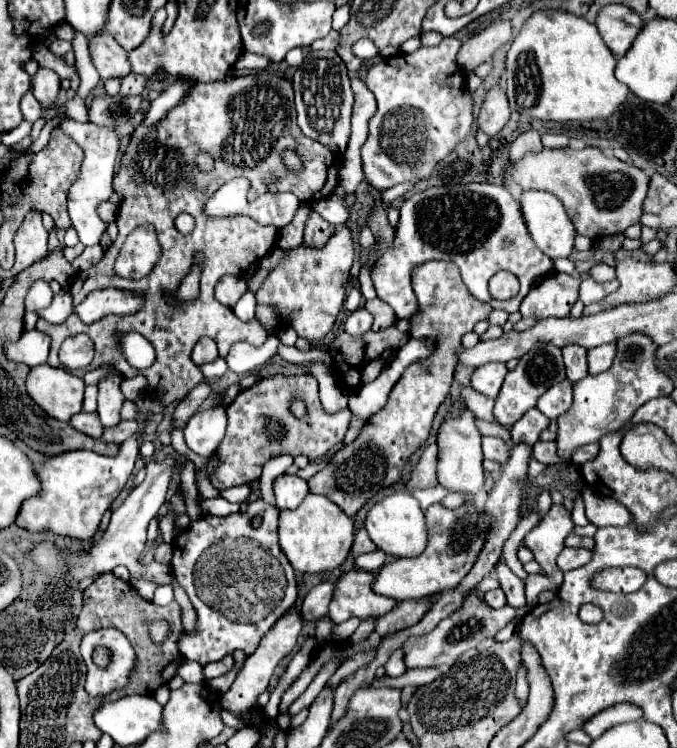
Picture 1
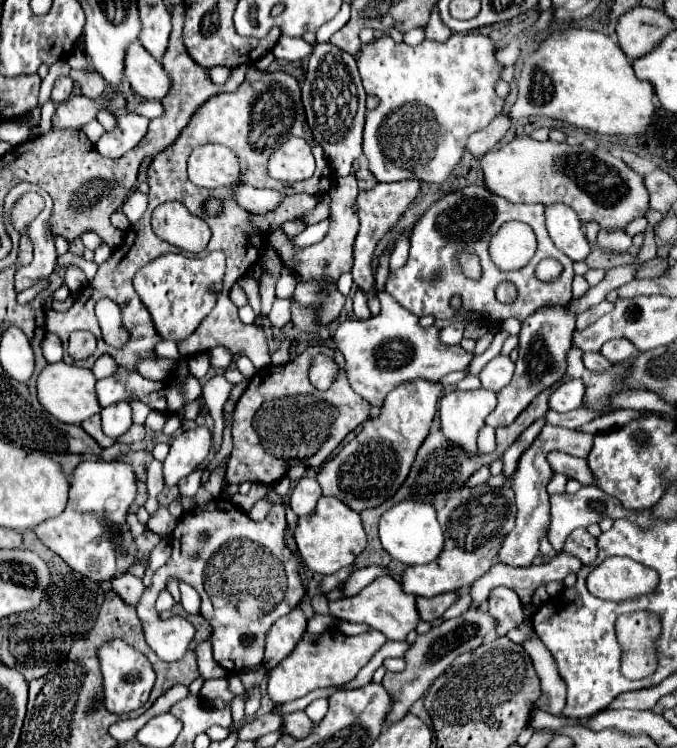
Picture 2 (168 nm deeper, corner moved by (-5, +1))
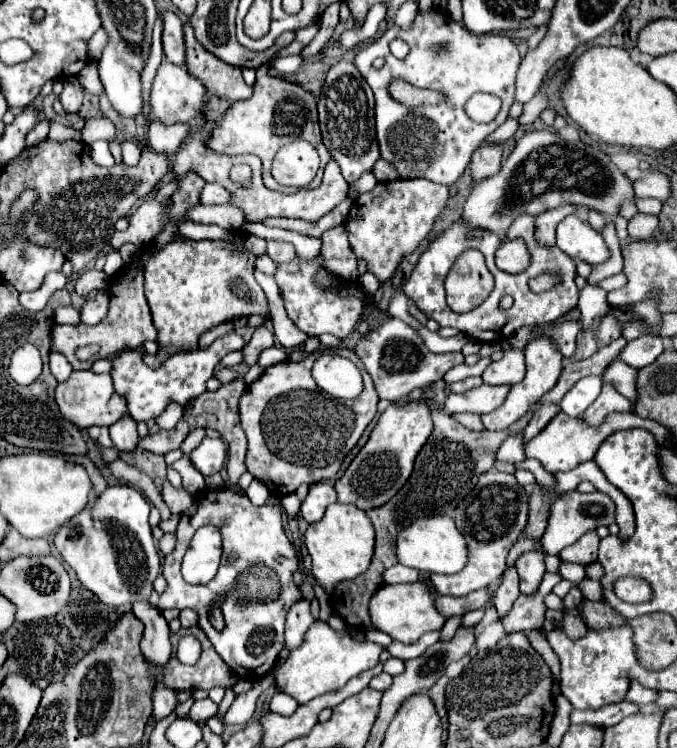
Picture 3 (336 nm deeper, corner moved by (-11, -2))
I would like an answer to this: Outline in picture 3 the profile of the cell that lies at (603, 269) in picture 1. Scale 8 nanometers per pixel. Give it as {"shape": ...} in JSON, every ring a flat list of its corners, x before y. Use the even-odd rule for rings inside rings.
{"shape":[[589,284,589,286,585,286,585,288,581,290,579,310,581,310,581,314,583,314,583,318,581,318,581,324,583,324,583,326,589,326,595,316,607,314,609,304,607,304,605,296,607,296,607,292,605,292,599,284]]}

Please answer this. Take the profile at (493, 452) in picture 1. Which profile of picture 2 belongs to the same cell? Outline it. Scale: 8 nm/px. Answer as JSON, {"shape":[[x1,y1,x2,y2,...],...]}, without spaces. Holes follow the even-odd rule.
{"shape":[[485,425,485,429,477,437,477,447,479,447,479,453,491,453,495,449,495,429,493,427]]}

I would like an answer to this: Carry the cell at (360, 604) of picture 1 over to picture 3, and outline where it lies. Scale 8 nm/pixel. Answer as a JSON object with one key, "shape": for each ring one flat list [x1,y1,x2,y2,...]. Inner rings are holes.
{"shape":[[413,582,413,584,393,584,393,586,381,586,371,602,369,602,369,616,371,624,377,630,387,632,393,640,399,640,403,644,415,644,425,632,441,630,445,624,445,616,439,616,435,610,435,594,431,592,429,584]]}

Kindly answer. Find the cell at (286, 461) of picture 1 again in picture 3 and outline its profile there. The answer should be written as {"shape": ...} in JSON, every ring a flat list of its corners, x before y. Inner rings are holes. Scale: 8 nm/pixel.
{"shape":[[299,600,291,606,285,624,285,648,291,652,303,644,303,636,307,628,313,624,313,616,309,612,309,600]]}

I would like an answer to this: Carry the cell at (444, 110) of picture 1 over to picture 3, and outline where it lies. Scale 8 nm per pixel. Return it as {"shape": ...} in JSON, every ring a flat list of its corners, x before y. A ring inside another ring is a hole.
{"shape":[[431,10,427,14,417,14,413,30,405,32,399,30,395,26,391,26,377,42,369,44,367,48,363,48,357,56,355,56,355,66,359,68,359,72,363,74,363,78,367,80,367,84,371,86,373,94,375,94,375,120,377,120,377,142,379,142,379,152,381,158,389,164,395,166,395,170,399,172,399,178,429,178,431,182,439,182,445,186,451,186,457,182,457,178,465,172,471,154,481,146,481,142,497,128,501,126,507,116,509,116,509,108,515,100,515,76,517,76,517,66,521,62,521,56,517,52,517,46,501,34,471,34,463,28,463,24,453,22,445,12,441,10],[393,38,401,38,409,44,409,54,403,60,397,60,391,52,389,52,389,42],[375,58,383,58,385,64,383,68,373,68,373,60],[393,80,403,80,415,88,425,88,425,90,437,90,445,96,445,100,441,104,425,104,425,106,417,106,417,108,409,108,407,104,401,104,399,100,395,100,389,94,389,86],[475,92,489,92,501,98,501,110,499,114,487,122,487,124,479,124,473,122,467,112,465,112,465,104,467,100,475,94],[447,152,447,166,433,166,433,162,437,162,443,154]]}

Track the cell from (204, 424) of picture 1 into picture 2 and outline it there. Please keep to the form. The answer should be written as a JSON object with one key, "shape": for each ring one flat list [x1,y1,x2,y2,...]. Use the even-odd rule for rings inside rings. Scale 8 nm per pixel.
{"shape":[[203,425,197,429,183,431,171,443,171,451,165,459,165,483,167,487,175,487,177,481,197,467,201,467,211,453,211,431]]}

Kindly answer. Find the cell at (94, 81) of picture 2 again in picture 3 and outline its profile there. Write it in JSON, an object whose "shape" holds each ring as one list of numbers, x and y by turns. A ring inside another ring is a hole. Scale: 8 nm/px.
{"shape":[[105,117,89,120,81,130,82,140,86,144,101,138,106,141,113,140,115,133,115,125]]}

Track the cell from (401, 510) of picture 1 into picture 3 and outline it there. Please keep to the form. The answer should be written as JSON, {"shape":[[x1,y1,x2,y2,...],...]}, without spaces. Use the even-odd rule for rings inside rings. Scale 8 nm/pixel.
{"shape":[[427,516,417,518,409,526,401,528,401,532,397,534,397,558,403,566,421,572,455,574,467,562,467,544,449,516]]}

